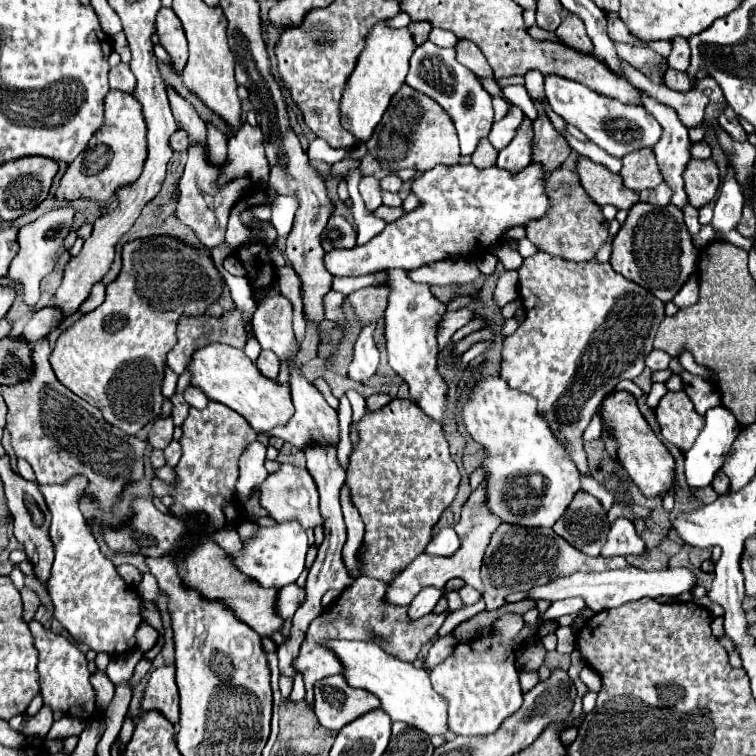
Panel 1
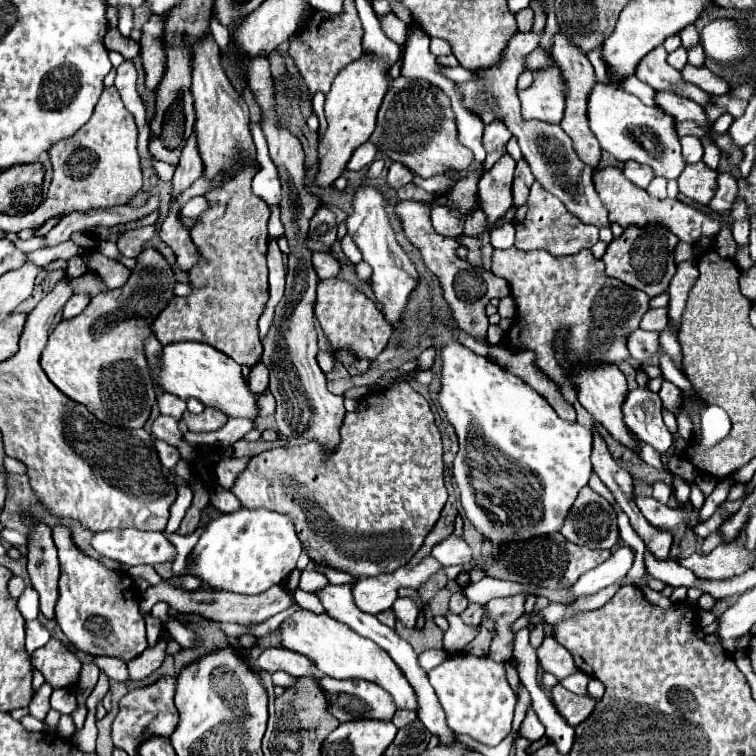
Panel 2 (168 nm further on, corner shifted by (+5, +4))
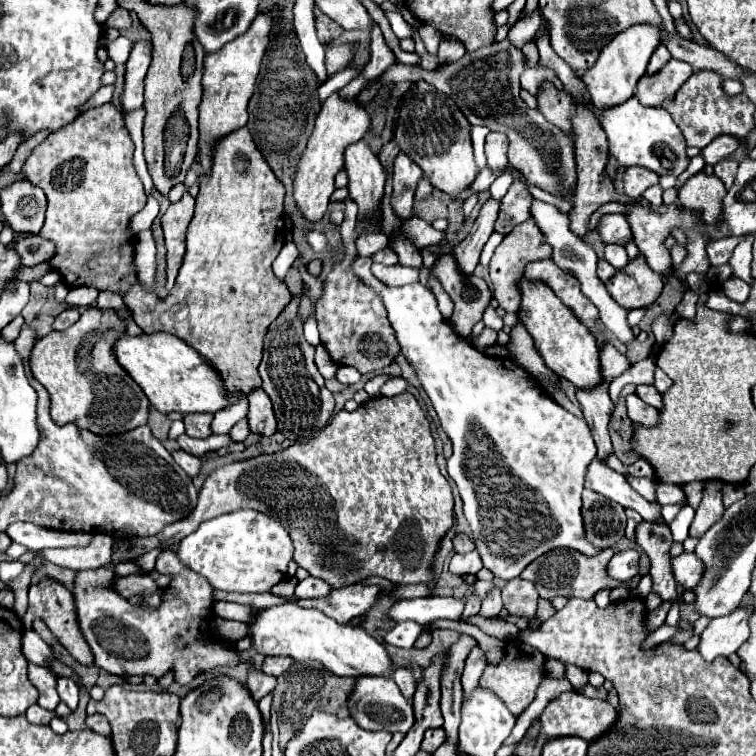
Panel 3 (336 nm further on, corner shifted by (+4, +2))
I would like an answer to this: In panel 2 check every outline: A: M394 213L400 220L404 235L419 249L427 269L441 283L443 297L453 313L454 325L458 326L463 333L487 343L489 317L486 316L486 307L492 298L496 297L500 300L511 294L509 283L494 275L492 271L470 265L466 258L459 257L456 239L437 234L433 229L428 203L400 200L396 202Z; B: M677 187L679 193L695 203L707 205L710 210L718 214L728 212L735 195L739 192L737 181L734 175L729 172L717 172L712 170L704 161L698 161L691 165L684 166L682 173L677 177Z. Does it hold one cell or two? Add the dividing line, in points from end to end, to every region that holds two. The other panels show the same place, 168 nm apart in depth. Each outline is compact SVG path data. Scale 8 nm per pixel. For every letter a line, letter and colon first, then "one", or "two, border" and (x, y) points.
A: one
B: two, border (718, 172), (715, 192), (707, 204)

